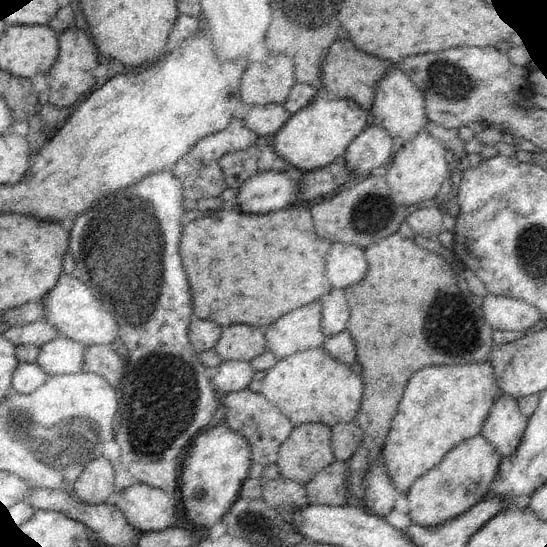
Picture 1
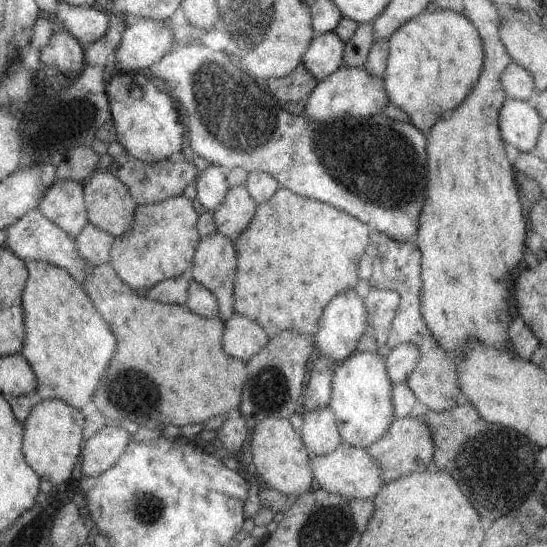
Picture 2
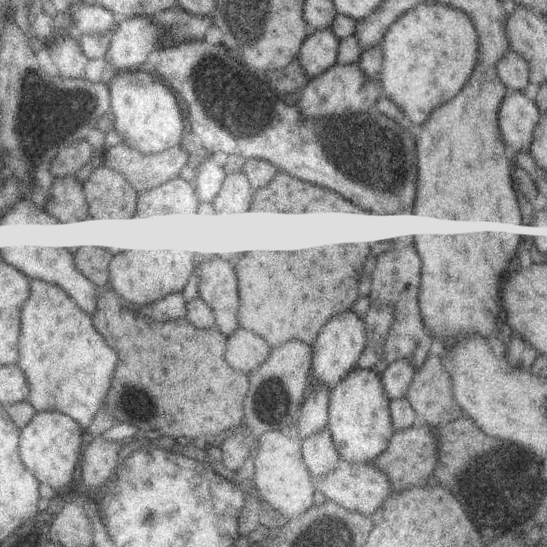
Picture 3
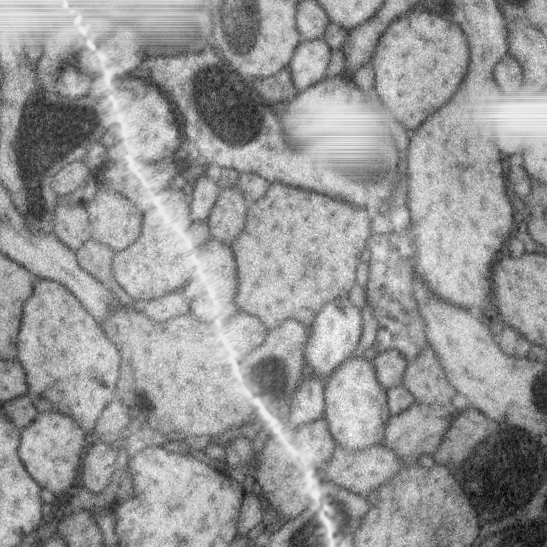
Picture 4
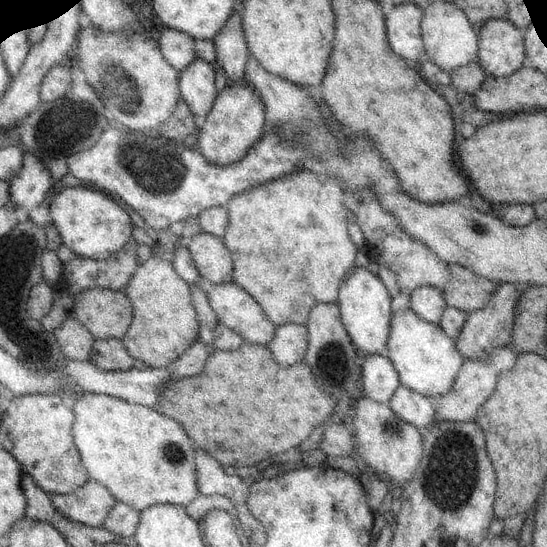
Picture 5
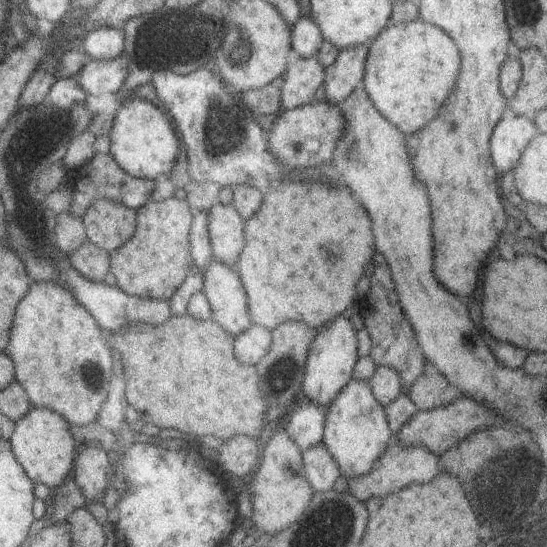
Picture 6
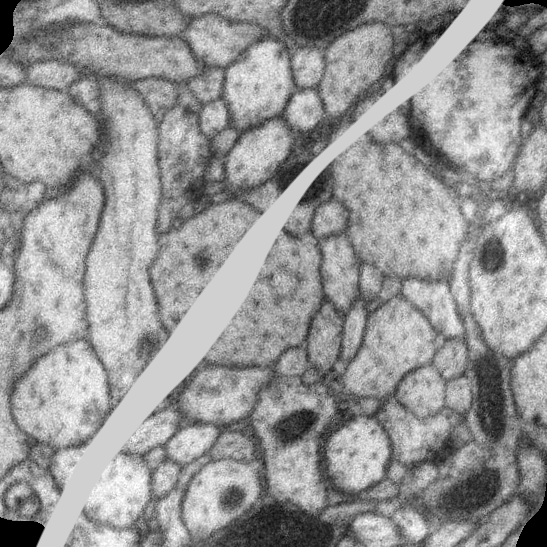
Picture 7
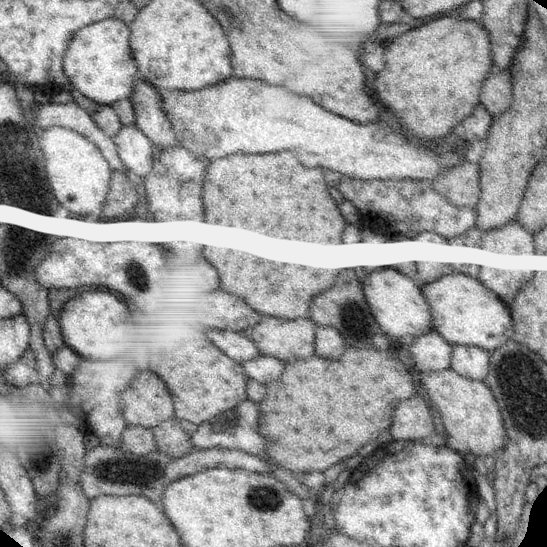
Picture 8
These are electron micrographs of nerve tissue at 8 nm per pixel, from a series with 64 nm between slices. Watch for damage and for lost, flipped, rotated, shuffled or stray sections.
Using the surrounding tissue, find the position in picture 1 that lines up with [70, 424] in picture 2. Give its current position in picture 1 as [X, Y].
[513, 355]

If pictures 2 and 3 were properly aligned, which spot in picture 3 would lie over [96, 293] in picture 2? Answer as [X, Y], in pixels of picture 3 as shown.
[96, 306]

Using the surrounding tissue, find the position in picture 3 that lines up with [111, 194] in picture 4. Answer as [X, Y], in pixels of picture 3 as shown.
[108, 176]

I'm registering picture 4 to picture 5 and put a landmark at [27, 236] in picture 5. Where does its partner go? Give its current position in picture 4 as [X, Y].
[87, 118]

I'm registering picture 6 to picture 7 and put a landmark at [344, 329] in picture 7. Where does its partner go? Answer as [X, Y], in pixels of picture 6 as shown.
[208, 256]

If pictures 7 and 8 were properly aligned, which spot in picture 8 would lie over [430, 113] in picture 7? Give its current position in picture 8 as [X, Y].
[411, 460]

